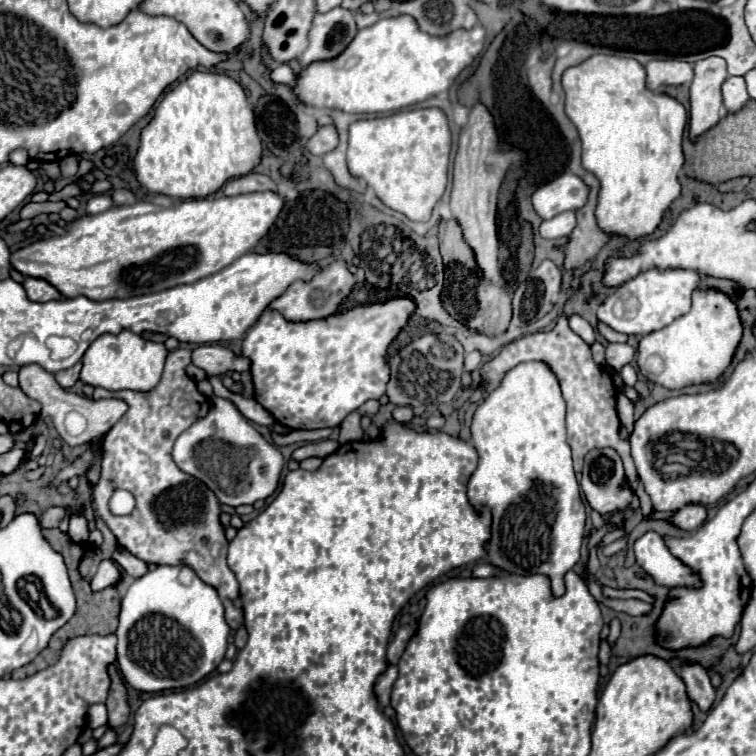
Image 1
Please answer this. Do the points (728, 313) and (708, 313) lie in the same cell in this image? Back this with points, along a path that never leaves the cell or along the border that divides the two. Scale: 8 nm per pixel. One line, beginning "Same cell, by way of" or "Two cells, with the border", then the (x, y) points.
Same cell, by way of (718, 324)

